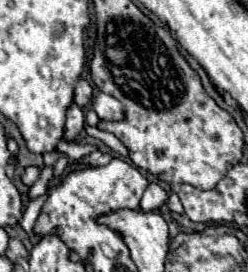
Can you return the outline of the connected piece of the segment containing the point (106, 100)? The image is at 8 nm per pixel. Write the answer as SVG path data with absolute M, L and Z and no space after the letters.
M98 92L92 98L92 108L100 120L122 120L122 104L118 104L118 100L110 94Z

